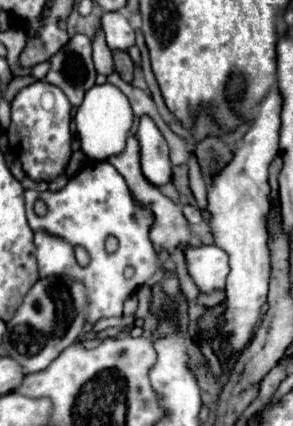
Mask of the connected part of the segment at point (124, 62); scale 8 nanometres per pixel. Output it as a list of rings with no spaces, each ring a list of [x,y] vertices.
[[[113,50],[113,60],[115,60],[115,72],[125,82],[131,82],[133,80],[133,60],[129,58],[129,54],[123,50]]]

